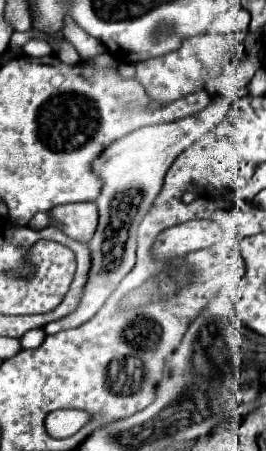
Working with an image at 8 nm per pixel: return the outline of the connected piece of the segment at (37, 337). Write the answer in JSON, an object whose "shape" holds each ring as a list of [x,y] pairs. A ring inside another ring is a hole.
{"shape":[[[43,328],[39,330],[31,330],[21,338],[21,350],[29,350],[29,348],[37,348],[41,342],[45,340],[45,332]]]}

